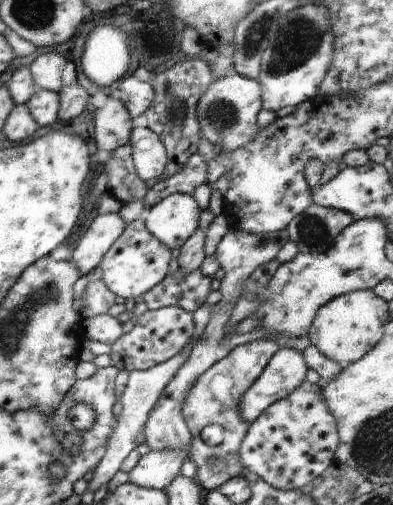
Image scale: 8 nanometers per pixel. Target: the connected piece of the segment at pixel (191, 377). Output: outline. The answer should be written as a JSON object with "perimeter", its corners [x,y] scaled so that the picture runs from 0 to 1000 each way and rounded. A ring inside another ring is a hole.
{"perimeter":[[[583,453],[567,473],[552,481],[547,489],[547,513],[557,517],[557,529],[567,533],[567,552],[562,552],[562,568],[557,568],[557,596],[552,604],[542,604],[547,612],[537,616],[532,624],[532,640],[522,644],[517,651],[517,663],[506,671],[501,683],[491,683],[476,715],[450,731],[445,747],[420,762],[420,770],[410,774],[405,790],[394,794],[389,810],[384,810],[384,822],[379,822],[379,834],[369,842],[369,873],[379,877],[384,893],[410,893],[410,889],[481,889],[486,881],[486,853],[481,853],[481,842],[466,826],[466,798],[486,774],[486,762],[501,754],[506,743],[517,743],[527,731],[537,731],[537,723],[547,723],[557,711],[557,675],[573,667],[567,651],[573,644],[583,640],[583,628],[588,628],[588,616],[608,592],[608,572],[613,572],[613,560],[639,545],[644,533],[654,533],[664,521],[679,521],[679,517],[695,517],[710,501],[710,493],[730,481],[730,461],[700,461],[700,465],[644,465],[644,461],[623,461],[623,457],[608,457],[608,453]]]}

